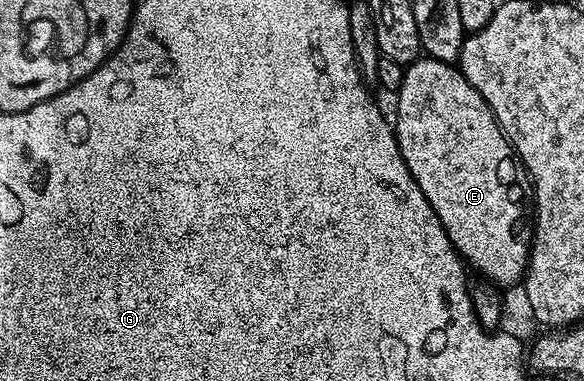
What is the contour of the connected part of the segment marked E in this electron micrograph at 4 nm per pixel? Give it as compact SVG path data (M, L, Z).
M428 57L416 59L405 67L403 85L396 91L395 99L395 134L399 153L423 197L427 197L431 209L435 209L457 254L481 274L482 280L498 288L520 284L529 265L530 244L526 242L527 231L524 231L525 218L531 215L530 204L529 207L525 204L527 172L509 144L509 138L501 131L487 101L483 101L481 94L454 64Z

